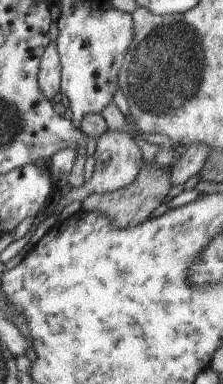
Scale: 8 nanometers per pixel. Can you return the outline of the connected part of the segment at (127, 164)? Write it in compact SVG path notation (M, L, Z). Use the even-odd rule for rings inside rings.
M106 129L98 138L98 146L96 153L92 160L96 161L94 164L94 171L91 178L84 182L81 187L74 187L66 196L65 199L60 199L54 208L51 217L60 217L64 205L68 205L75 200L84 200L91 194L102 194L107 192L114 192L124 187L127 187L138 174L142 166L142 152L136 145L135 140L131 134L126 131L119 131L115 129Z

